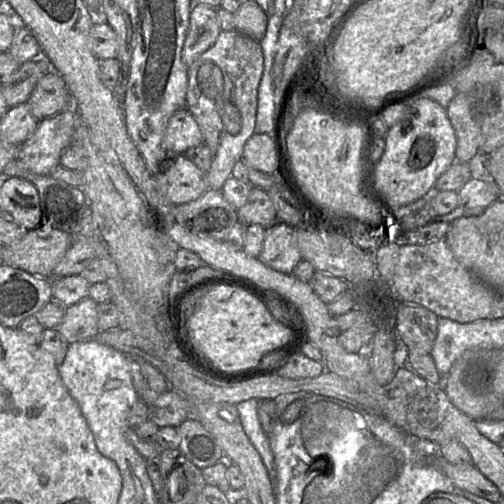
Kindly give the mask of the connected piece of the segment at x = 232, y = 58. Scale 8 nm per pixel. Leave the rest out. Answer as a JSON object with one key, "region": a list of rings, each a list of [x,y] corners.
{"region":[[[237,30],[221,31],[215,43],[188,68],[186,107],[195,118],[211,153],[211,167],[207,172],[209,189],[221,190],[232,175],[234,165],[242,159],[245,143],[254,134],[258,86],[263,74],[264,58],[258,41]]]}

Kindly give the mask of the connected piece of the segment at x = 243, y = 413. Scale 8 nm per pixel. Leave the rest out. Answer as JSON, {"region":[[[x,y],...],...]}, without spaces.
{"region":[[[252,398],[236,404],[236,408],[243,430],[253,447],[258,452],[275,489],[276,465],[270,448],[268,435],[264,432],[258,418],[259,402],[259,399]]]}

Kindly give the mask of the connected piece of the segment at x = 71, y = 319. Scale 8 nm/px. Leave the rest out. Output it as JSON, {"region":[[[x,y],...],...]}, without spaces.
{"region":[[[87,297],[65,307],[64,319],[57,330],[68,344],[94,338],[99,333],[97,304]]]}

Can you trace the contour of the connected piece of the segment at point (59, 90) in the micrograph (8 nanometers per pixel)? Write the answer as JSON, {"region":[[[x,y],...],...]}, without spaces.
{"region":[[[52,69],[38,80],[26,102],[33,116],[43,120],[66,109],[69,97],[69,90],[63,77]]]}

